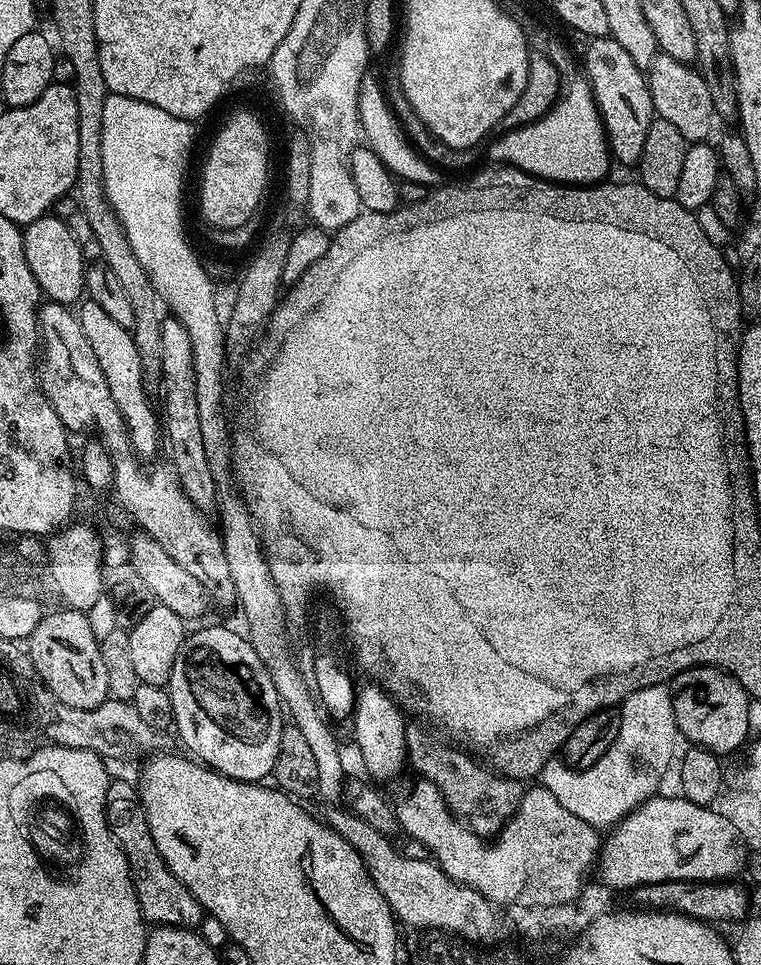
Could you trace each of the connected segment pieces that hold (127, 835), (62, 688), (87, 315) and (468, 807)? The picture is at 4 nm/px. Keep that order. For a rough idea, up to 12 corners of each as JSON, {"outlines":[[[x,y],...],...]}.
{"outlines":[[[113,779],[106,818],[152,926],[206,913],[158,854],[137,785]],[[45,611],[26,646],[45,689],[78,710],[110,699],[98,632]],[[98,302],[78,317],[141,458],[162,448],[131,331]],[[420,726],[407,763],[473,833],[493,837],[517,812],[521,781]]]}

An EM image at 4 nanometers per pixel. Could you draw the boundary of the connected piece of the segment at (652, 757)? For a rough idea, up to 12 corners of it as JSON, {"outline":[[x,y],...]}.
{"outline":[[668,684],[630,694],[594,766],[538,777],[570,814],[611,829],[657,795],[678,733]]}

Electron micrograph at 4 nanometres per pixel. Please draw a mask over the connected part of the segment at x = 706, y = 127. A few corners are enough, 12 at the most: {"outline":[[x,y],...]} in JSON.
{"outline":[[659,53],[646,79],[653,111],[687,143],[716,123],[709,87]]}

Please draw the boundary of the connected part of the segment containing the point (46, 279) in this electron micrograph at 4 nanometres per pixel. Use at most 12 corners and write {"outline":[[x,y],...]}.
{"outline":[[45,214],[23,229],[41,293],[75,305],[86,252],[70,226]]}

